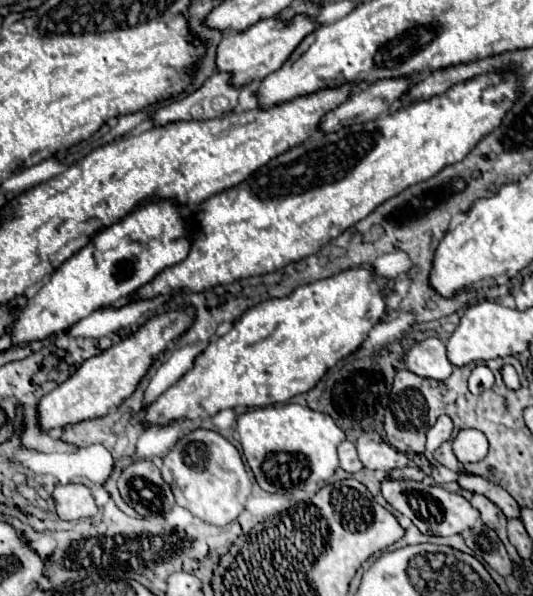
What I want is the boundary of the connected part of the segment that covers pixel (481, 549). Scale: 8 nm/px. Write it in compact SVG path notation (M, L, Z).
M474 527L464 533L466 545L474 551L478 559L488 563L496 573L502 577L512 575L512 561L504 549L504 543L498 539L498 535L490 527Z

